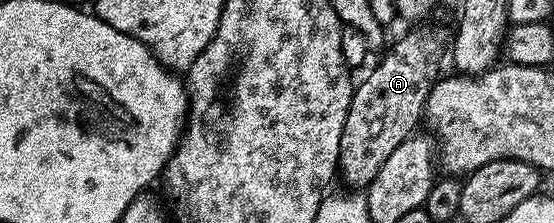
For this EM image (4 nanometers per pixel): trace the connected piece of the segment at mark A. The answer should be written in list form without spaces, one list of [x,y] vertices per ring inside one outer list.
[[[417,26],[406,34],[402,40],[397,40],[393,45],[388,45],[389,53],[374,66],[369,72],[369,77],[365,81],[358,83],[353,89],[351,106],[347,110],[347,118],[343,122],[343,134],[341,135],[341,145],[339,146],[339,158],[337,166],[340,179],[345,179],[350,189],[365,190],[379,174],[379,166],[391,158],[395,146],[399,146],[403,141],[418,131],[417,123],[422,123],[425,114],[425,103],[431,94],[433,85],[439,79],[437,71],[441,68],[441,55],[446,55],[447,40],[444,40],[433,28],[423,28]]]

